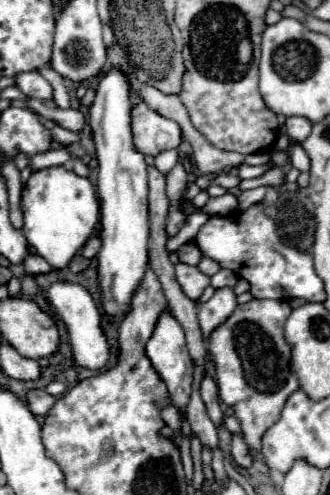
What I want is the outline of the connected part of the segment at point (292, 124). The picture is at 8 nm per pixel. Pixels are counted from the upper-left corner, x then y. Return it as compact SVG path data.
M288 117L286 119L286 133L288 133L290 141L294 141L294 143L304 141L304 137L308 137L310 129L312 129L312 123L304 121L304 117Z

